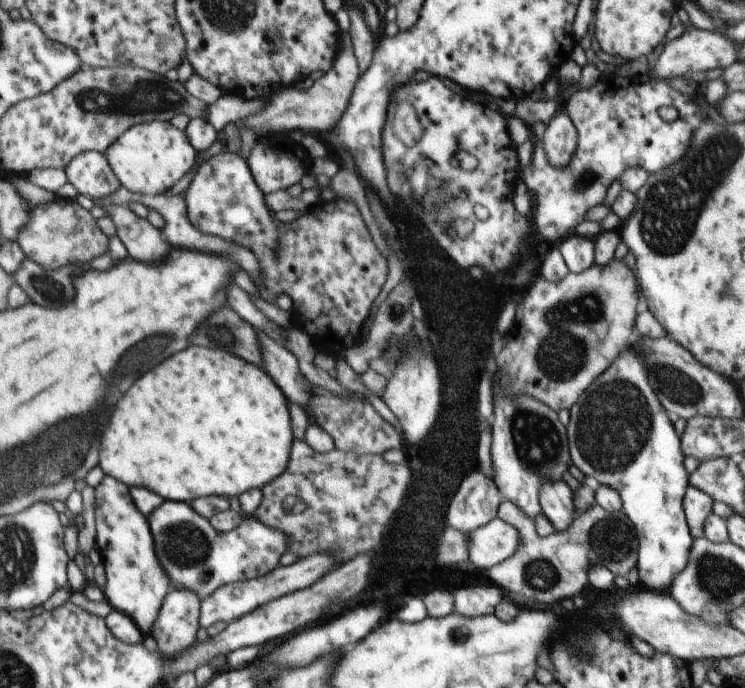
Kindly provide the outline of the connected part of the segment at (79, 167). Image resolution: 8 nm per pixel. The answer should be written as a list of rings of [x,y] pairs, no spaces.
[[[88,151],[67,168],[70,185],[92,200],[112,196],[122,188],[109,157],[103,151]]]

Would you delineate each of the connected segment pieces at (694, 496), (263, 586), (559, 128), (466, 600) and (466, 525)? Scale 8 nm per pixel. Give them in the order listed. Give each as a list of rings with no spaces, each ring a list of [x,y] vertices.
[[[689,487],[685,494],[684,507],[685,516],[688,518],[689,528],[692,530],[693,538],[704,538],[704,524],[706,518],[712,514],[714,501],[698,488]]]
[[[322,552],[322,554],[314,554],[314,556],[308,556],[308,558],[298,559],[297,562],[289,566],[278,566],[276,570],[269,572],[266,576],[226,584],[225,587],[218,588],[209,599],[201,600],[201,627],[207,629],[216,622],[229,623],[271,600],[308,588],[310,584],[314,584],[316,580],[320,580],[322,576],[334,569],[334,566],[336,566],[336,560],[334,560],[332,552],[330,554]]]
[[[566,111],[557,112],[545,125],[542,144],[549,163],[556,168],[568,168],[578,146],[577,127]]]
[[[488,582],[455,588],[452,593],[454,613],[466,617],[494,615],[498,606],[504,602],[504,594],[502,588]]]
[[[475,470],[452,493],[447,524],[460,532],[470,533],[497,518],[503,498],[497,483]]]

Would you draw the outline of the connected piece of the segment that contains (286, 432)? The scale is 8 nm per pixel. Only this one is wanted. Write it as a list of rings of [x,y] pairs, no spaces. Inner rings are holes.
[[[190,346],[190,348],[170,356],[170,360],[166,360],[156,370],[152,370],[144,378],[140,378],[134,384],[134,388],[126,394],[126,400],[122,400],[122,404],[118,404],[118,412],[114,414],[114,420],[112,420],[104,440],[102,440],[101,468],[106,475],[114,476],[118,480],[126,480],[126,484],[131,488],[150,488],[150,490],[154,490],[154,492],[158,492],[158,494],[165,497],[167,501],[191,503],[194,498],[204,498],[210,496],[210,494],[231,499],[232,496],[240,496],[244,495],[245,492],[252,491],[252,488],[262,490],[262,488],[284,475],[287,471],[284,468],[289,468],[295,436],[292,428],[290,428],[290,416],[288,416],[286,400],[288,398],[284,398],[284,394],[272,382],[272,378],[266,376],[266,372],[262,372],[260,368],[244,362],[242,358],[236,358],[234,354],[230,354],[226,350],[212,350],[212,348]]]

